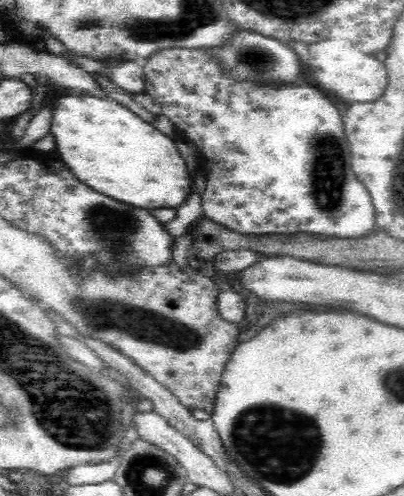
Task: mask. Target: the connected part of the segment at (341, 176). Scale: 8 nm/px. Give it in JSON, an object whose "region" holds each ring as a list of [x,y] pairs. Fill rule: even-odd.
{"region":[[[164,48],[154,52],[146,59],[144,66],[145,88],[143,92],[153,97],[155,103],[161,107],[162,114],[173,123],[177,124],[179,130],[187,134],[187,138],[196,144],[200,152],[207,156],[211,162],[207,170],[205,185],[207,190],[203,194],[201,202],[202,210],[207,218],[215,223],[225,225],[230,231],[241,233],[242,235],[327,235],[339,236],[341,238],[353,238],[369,234],[377,229],[375,221],[373,199],[366,190],[365,184],[357,179],[352,165],[349,162],[351,152],[349,152],[349,143],[347,142],[344,131],[344,120],[342,119],[339,108],[329,96],[323,96],[317,88],[311,86],[299,86],[299,84],[281,84],[281,86],[255,86],[249,82],[241,82],[231,78],[224,68],[221,69],[219,63],[215,61],[204,49],[190,48]]]}

